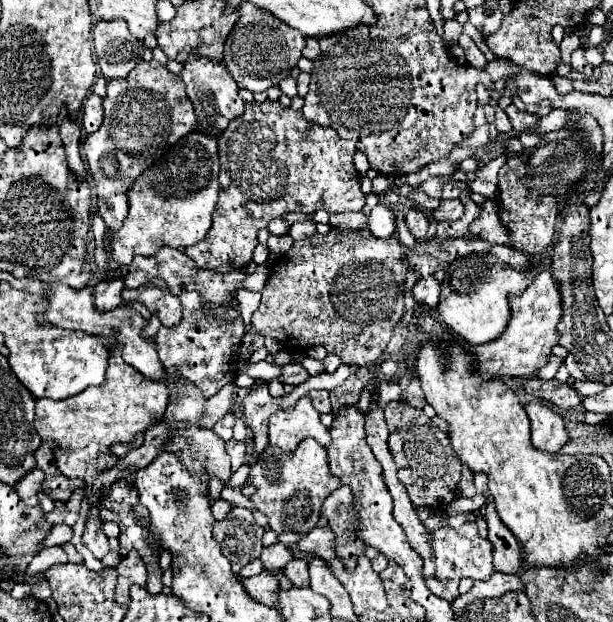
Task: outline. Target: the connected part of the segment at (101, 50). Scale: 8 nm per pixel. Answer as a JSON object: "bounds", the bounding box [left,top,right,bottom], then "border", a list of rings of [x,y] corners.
{"bounds":[92,20,142,84],"border":[[[124,20],[92,23],[92,58],[96,64],[94,84],[100,76],[126,78],[138,66],[142,56],[142,42],[130,34]]]}

